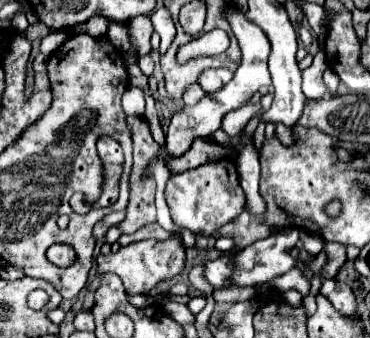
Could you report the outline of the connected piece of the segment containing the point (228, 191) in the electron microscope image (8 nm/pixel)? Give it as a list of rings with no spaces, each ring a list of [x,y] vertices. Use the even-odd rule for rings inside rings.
[[[222,159],[170,177],[166,183],[166,203],[176,225],[200,235],[212,235],[218,227],[244,211],[244,191],[240,191],[236,165],[230,159]]]

